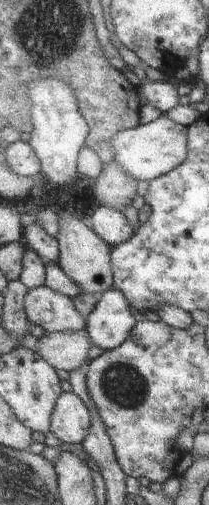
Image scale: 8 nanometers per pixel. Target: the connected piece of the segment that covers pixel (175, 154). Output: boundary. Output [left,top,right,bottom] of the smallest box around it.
[112,113,189,181]

